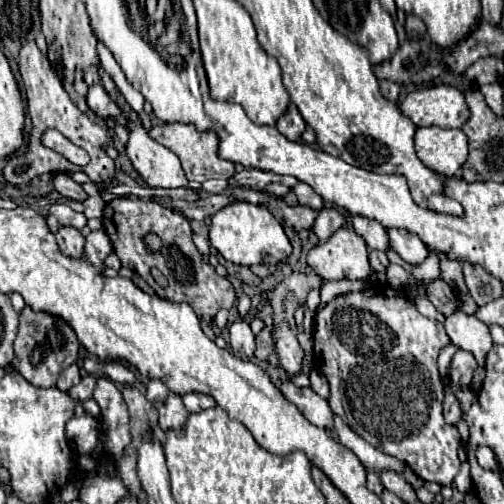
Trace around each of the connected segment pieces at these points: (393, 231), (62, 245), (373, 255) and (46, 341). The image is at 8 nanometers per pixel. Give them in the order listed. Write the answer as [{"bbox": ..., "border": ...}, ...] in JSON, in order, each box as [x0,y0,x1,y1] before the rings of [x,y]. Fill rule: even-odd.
[{"bbox":[387,228,429,266],"border":[[[389,228],[387,234],[389,234],[389,246],[407,264],[417,266],[417,264],[421,264],[427,258],[429,250],[427,250],[427,246],[423,244],[423,240],[417,234],[407,232],[407,230],[399,230],[399,228]]]},{"bbox":[55,226,85,258],"border":[[[61,226],[55,236],[57,236],[59,250],[65,256],[71,256],[71,258],[83,258],[85,256],[85,238],[83,238],[83,234],[79,230]]]},{"bbox":[369,250,389,272],"border":[[[371,250],[369,252],[369,262],[371,262],[371,268],[375,272],[385,272],[385,266],[389,264],[385,252],[381,252],[381,250]]]},{"bbox":[13,306,79,388],"border":[[[29,306],[23,308],[19,318],[19,332],[15,338],[15,358],[13,366],[17,372],[21,372],[31,384],[41,388],[55,386],[59,374],[63,372],[63,362],[67,360],[67,366],[75,364],[79,358],[79,340],[75,330],[59,316],[53,316],[49,312],[35,312]]]}]

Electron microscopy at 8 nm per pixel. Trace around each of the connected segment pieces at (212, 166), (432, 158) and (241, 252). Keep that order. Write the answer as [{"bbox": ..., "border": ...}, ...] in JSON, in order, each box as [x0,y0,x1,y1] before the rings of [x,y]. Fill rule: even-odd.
[{"bbox":[165,124,235,182],"border":[[[165,124],[165,148],[179,156],[187,180],[205,182],[235,174],[235,164],[217,156],[217,138],[211,132],[199,134],[193,126]]]},{"bbox":[415,126,467,176],"border":[[[437,126],[417,128],[415,152],[433,172],[457,176],[467,160],[467,136],[461,130],[443,130]]]},{"bbox":[209,202,291,266],"border":[[[233,202],[221,208],[215,216],[211,216],[209,240],[225,260],[239,266],[277,264],[291,254],[291,242],[285,236],[283,226],[265,206],[255,206],[249,202]]]}]

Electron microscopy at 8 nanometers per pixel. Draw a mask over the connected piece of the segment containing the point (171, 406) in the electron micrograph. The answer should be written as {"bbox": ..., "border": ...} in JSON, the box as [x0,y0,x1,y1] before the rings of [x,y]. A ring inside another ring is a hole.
{"bbox":[159,394,187,430],"border":[[[171,394],[171,398],[167,398],[167,402],[159,408],[159,426],[161,430],[177,430],[183,428],[187,422],[187,408],[183,406],[181,398],[177,394]]]}

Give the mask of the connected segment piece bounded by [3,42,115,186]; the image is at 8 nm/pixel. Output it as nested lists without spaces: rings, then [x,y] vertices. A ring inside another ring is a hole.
[[[27,42],[21,52],[19,52],[19,68],[21,68],[21,78],[25,82],[25,94],[27,94],[27,110],[29,110],[29,116],[33,120],[33,132],[31,132],[31,138],[29,138],[29,148],[27,148],[27,154],[21,158],[21,160],[7,160],[5,168],[3,168],[3,176],[7,182],[15,184],[15,186],[25,186],[29,184],[29,180],[41,172],[51,172],[51,170],[73,170],[75,166],[63,158],[59,152],[55,150],[49,150],[47,146],[41,144],[41,138],[43,138],[43,132],[47,128],[55,128],[59,130],[65,138],[69,138],[73,144],[81,146],[83,150],[87,150],[87,154],[91,156],[91,162],[87,166],[83,166],[83,172],[91,178],[91,182],[109,182],[113,176],[115,176],[115,162],[105,154],[105,146],[111,146],[111,136],[109,132],[99,126],[97,122],[93,122],[85,112],[81,112],[69,98],[69,94],[65,92],[63,84],[61,84],[61,78],[57,76],[57,72],[53,70],[51,62],[47,60],[47,56],[41,54],[41,50],[37,48],[35,42]],[[21,164],[27,164],[27,170],[23,172],[15,172],[17,166]]]

